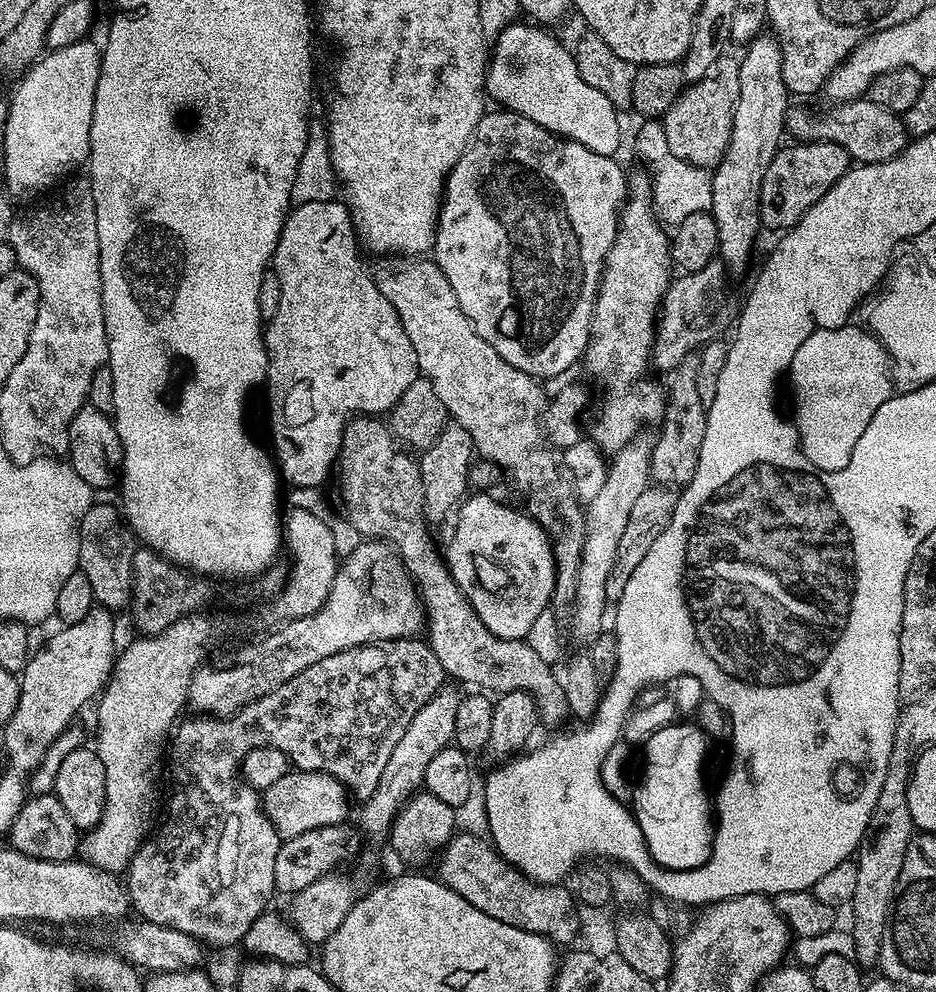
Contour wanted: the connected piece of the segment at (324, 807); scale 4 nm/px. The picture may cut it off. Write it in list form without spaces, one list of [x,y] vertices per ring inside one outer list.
[[[290,770],[262,793],[264,813],[274,826],[277,837],[284,840],[306,834],[306,830],[345,823],[349,819],[348,800],[350,793],[344,784],[325,772]]]

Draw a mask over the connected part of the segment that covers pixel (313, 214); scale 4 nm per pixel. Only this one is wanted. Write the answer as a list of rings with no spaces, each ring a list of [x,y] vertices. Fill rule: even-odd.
[[[339,199],[295,205],[284,220],[282,234],[278,238],[278,246],[274,257],[274,271],[281,282],[281,298],[278,302],[278,314],[274,314],[274,318],[267,321],[264,328],[264,349],[268,355],[268,374],[266,377],[266,389],[268,388],[268,432],[272,435],[270,451],[274,457],[274,463],[279,475],[287,483],[289,480],[289,485],[292,488],[314,488],[323,485],[323,480],[331,472],[333,475],[334,469],[337,467],[344,426],[348,423],[350,417],[353,414],[391,413],[392,408],[402,398],[402,394],[421,375],[418,358],[414,354],[414,346],[410,346],[410,338],[406,338],[406,330],[402,330],[402,322],[398,318],[394,306],[390,306],[390,302],[386,302],[382,290],[378,290],[375,279],[370,275],[370,272],[367,272],[360,265],[360,256],[356,253],[356,248],[358,249],[358,237],[354,231],[352,217],[349,209]]]

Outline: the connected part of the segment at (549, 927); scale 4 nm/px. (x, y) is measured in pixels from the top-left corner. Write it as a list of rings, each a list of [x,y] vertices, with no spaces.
[[[460,830],[444,845],[438,856],[441,882],[466,898],[470,906],[482,910],[482,914],[498,918],[498,922],[547,936],[557,946],[571,945],[576,939],[578,925],[577,905],[571,891],[560,884],[536,883],[512,864],[507,864],[495,847],[481,836]]]

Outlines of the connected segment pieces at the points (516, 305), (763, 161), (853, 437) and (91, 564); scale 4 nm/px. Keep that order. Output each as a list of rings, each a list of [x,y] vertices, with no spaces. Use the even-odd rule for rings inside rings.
[[[485,111],[472,141],[468,143],[468,149],[448,172],[448,179],[444,181],[440,215],[436,221],[436,241],[432,243],[430,252],[436,265],[446,274],[450,290],[454,290],[454,298],[458,298],[458,306],[462,306],[466,318],[470,318],[478,335],[486,338],[486,342],[490,342],[490,346],[494,346],[494,350],[498,350],[498,354],[506,358],[510,366],[537,378],[547,378],[569,371],[573,367],[572,363],[575,360],[577,363],[588,349],[588,335],[592,315],[596,313],[596,294],[604,270],[604,259],[614,246],[616,231],[620,229],[620,209],[624,207],[628,195],[628,176],[612,156],[598,154],[578,142],[556,136],[550,130],[538,126],[538,122],[530,122],[530,118],[522,118],[516,112],[495,111]]]
[[[761,34],[748,41],[743,49],[744,56],[739,57],[740,77],[738,78],[738,98],[734,106],[734,118],[730,130],[730,142],[726,146],[726,154],[715,166],[712,172],[713,204],[711,213],[717,223],[718,256],[723,260],[729,273],[740,272],[748,264],[752,256],[752,247],[756,244],[756,235],[762,232],[760,223],[760,191],[762,178],[770,162],[782,147],[786,136],[790,93],[782,74],[782,50],[775,35]]]
[[[845,326],[843,328],[820,328],[814,334],[810,334],[810,338],[806,338],[806,342],[802,342],[802,346],[798,346],[798,350],[794,354],[792,363],[794,367],[791,369],[790,377],[792,376],[792,400],[796,403],[796,416],[794,415],[794,423],[799,431],[801,442],[800,449],[809,456],[816,458],[819,452],[824,452],[828,448],[828,464],[826,463],[827,471],[837,472],[846,466],[850,466],[852,455],[854,454],[854,446],[858,446],[858,438],[862,438],[862,430],[866,430],[870,426],[870,418],[874,418],[874,414],[886,403],[892,395],[894,395],[894,365],[892,358],[883,344],[872,335],[871,332],[863,327],[852,328],[853,326]]]
[[[93,503],[80,523],[79,571],[90,578],[96,604],[102,608],[127,609],[132,598],[132,563],[138,541],[116,504]]]

